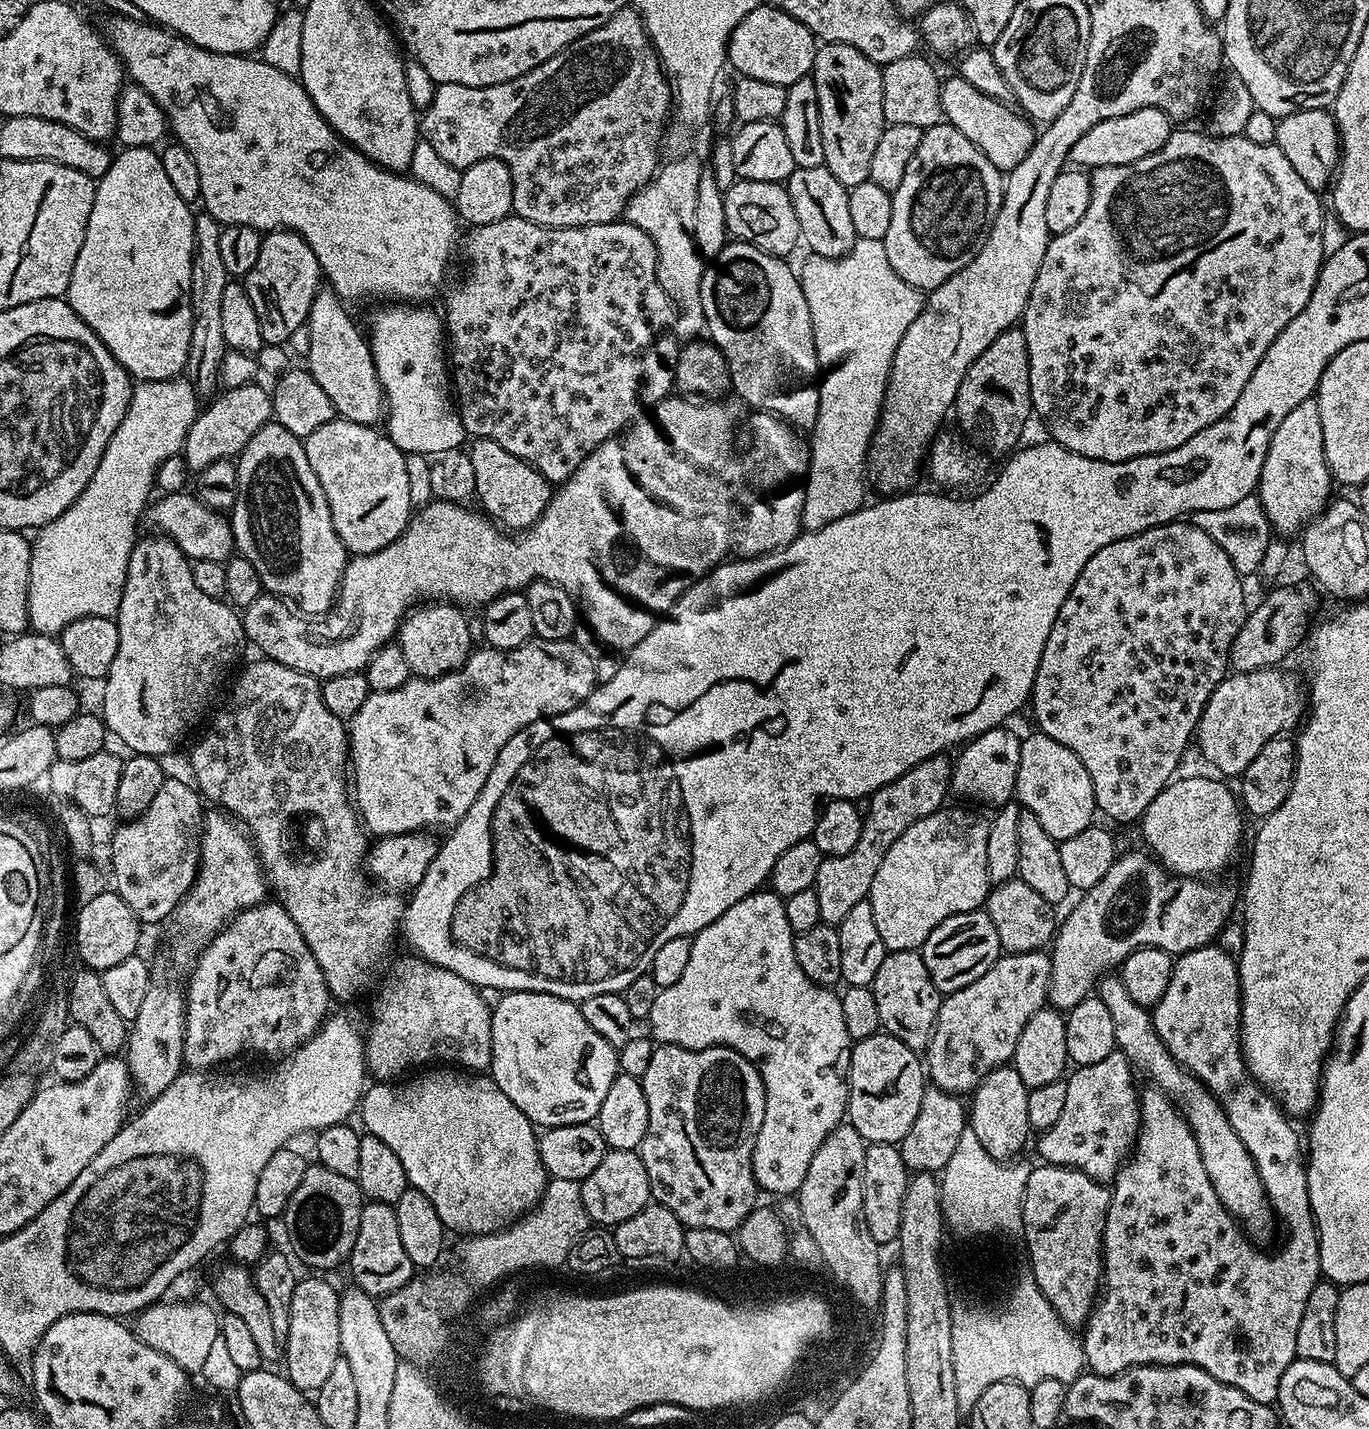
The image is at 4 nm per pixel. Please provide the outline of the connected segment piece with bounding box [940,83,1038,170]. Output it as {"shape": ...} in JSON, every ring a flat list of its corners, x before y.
{"shape":[[943,83,940,86,940,97,944,120,954,125,962,134,966,134,966,138,970,138,970,142,974,142,974,146,978,146,978,150,982,150,982,154,986,154,986,158,990,158,996,168,1007,170,1018,166,1018,162,1022,162,1022,158,1030,154,1038,132,1037,129,1032,129,1033,121,1015,107,1008,108,1012,106,1005,101,990,99,982,94,982,90,968,92,968,100,964,100,964,88,960,88,960,108,956,108,956,104,952,104,952,88,947,88]]}

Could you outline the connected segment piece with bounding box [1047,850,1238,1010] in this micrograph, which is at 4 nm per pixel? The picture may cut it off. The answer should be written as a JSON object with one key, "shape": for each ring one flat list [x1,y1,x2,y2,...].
{"shape":[[1147,851,1117,855,1106,870,1106,878,1079,897,1068,917,1059,921,1056,935,1050,945,1052,981,1048,987,1047,1003,1057,1010,1078,1006,1087,996,1093,995,1098,981,1119,969,1125,958,1139,948,1157,948,1171,952,1173,957,1184,952,1204,948,1213,943,1224,923,1232,916,1232,907,1238,904,1238,888,1222,878,1197,878,1176,875,1165,868]]}

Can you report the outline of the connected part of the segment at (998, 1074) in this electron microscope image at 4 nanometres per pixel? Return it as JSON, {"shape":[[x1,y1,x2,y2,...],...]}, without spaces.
{"shape":[[1005,1066,986,1074,984,1081,971,1093,970,1127,990,1158,1008,1162,1019,1157,1016,1155,1027,1146,1030,1137,1030,1113,1026,1110,1028,1089,1022,1078,1018,1078,1018,1070]]}

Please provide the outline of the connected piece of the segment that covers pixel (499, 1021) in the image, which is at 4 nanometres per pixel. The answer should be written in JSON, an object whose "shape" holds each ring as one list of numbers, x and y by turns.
{"shape":[[510,992,501,995,499,999,500,1001,495,1001,492,1009,492,1067,490,1069,490,1075,498,1086,498,1090,502,1090,502,1094,506,1094,506,1098,510,1098,510,1102,514,1102,514,1106,518,1106,518,1110,522,1110,522,1114,526,1114,526,1118,530,1118,537,1126,557,1128,595,1121,598,1110,602,1110,602,1102,606,1099,606,1093,610,1091,610,1082,614,1082,618,1069,621,1067,619,1066,620,1060,616,1057,617,1045,606,1042,606,1038,602,1038,598,1030,591,1028,590,1022,582,1018,582,1010,575,1000,567,1000,549,992]]}

